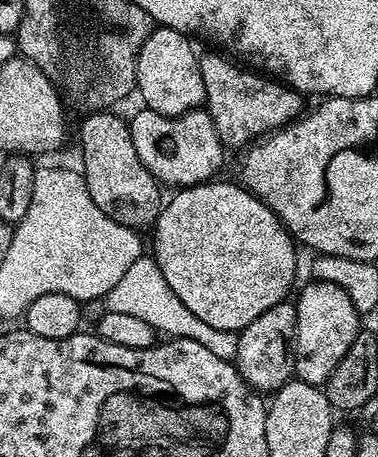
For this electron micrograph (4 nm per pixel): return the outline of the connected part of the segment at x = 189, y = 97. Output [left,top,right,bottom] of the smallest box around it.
[137,26,205,118]

